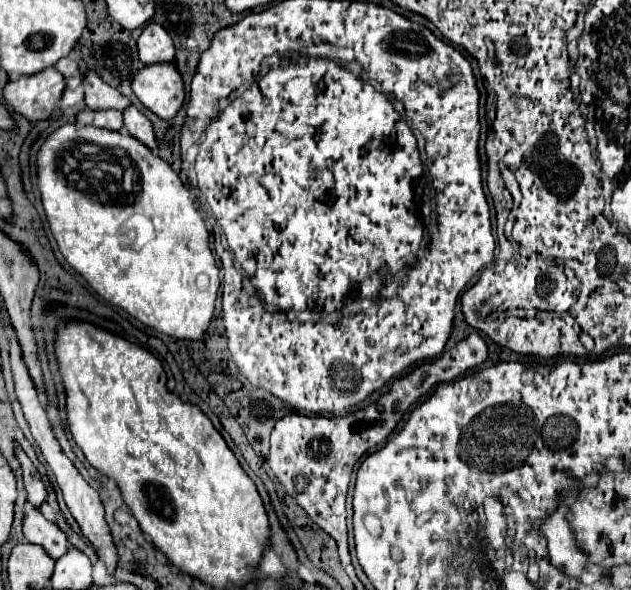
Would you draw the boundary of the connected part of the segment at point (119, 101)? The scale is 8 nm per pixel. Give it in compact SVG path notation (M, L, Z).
M87 71L83 87L85 87L85 103L91 111L105 111L105 109L125 111L131 105L127 97L123 97L117 89L103 83L99 75L95 75L93 71Z

